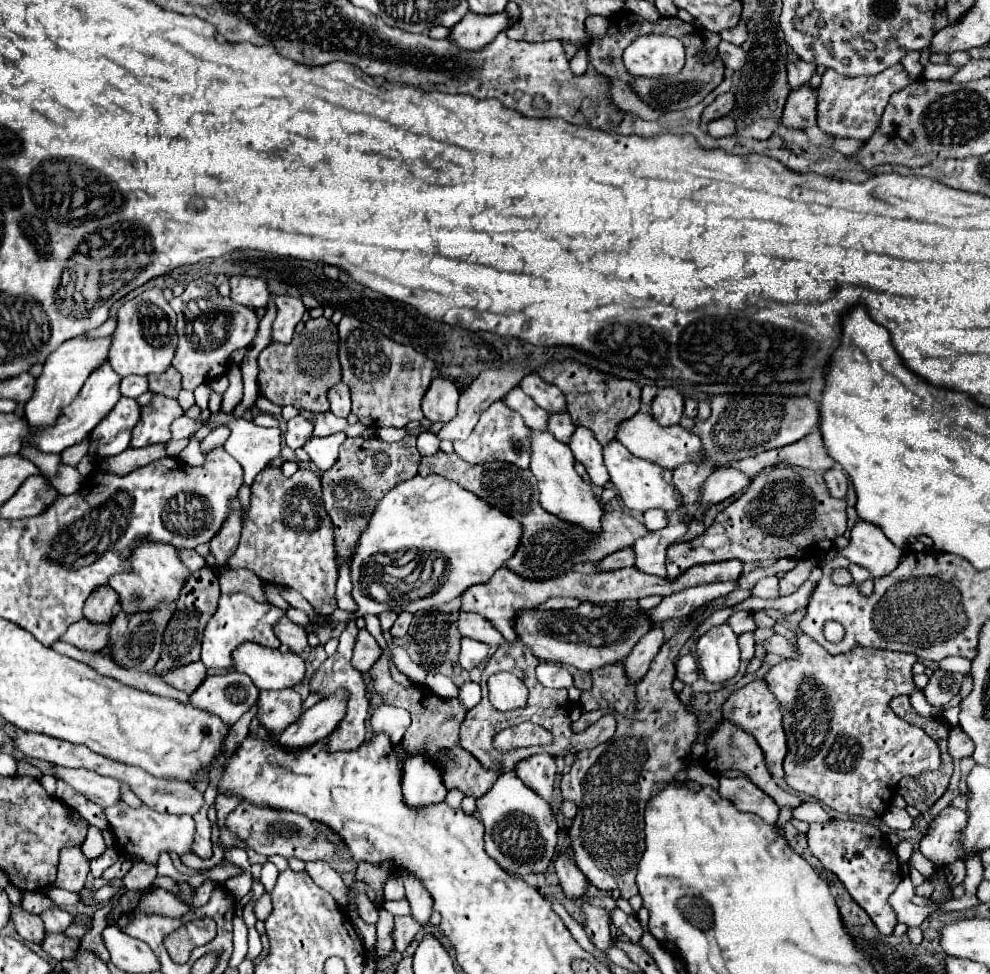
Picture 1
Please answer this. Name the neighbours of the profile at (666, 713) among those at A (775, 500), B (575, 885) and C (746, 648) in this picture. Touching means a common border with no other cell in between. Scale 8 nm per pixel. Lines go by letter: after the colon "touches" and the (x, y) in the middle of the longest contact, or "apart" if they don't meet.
A: touches (785, 557)
B: touches (580, 869)
C: apart

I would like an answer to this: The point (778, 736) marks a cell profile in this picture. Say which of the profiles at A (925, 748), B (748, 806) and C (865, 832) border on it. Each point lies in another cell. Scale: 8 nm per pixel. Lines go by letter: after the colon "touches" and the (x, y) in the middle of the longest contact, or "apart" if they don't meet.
A: touches (781, 725)
B: apart
C: apart

